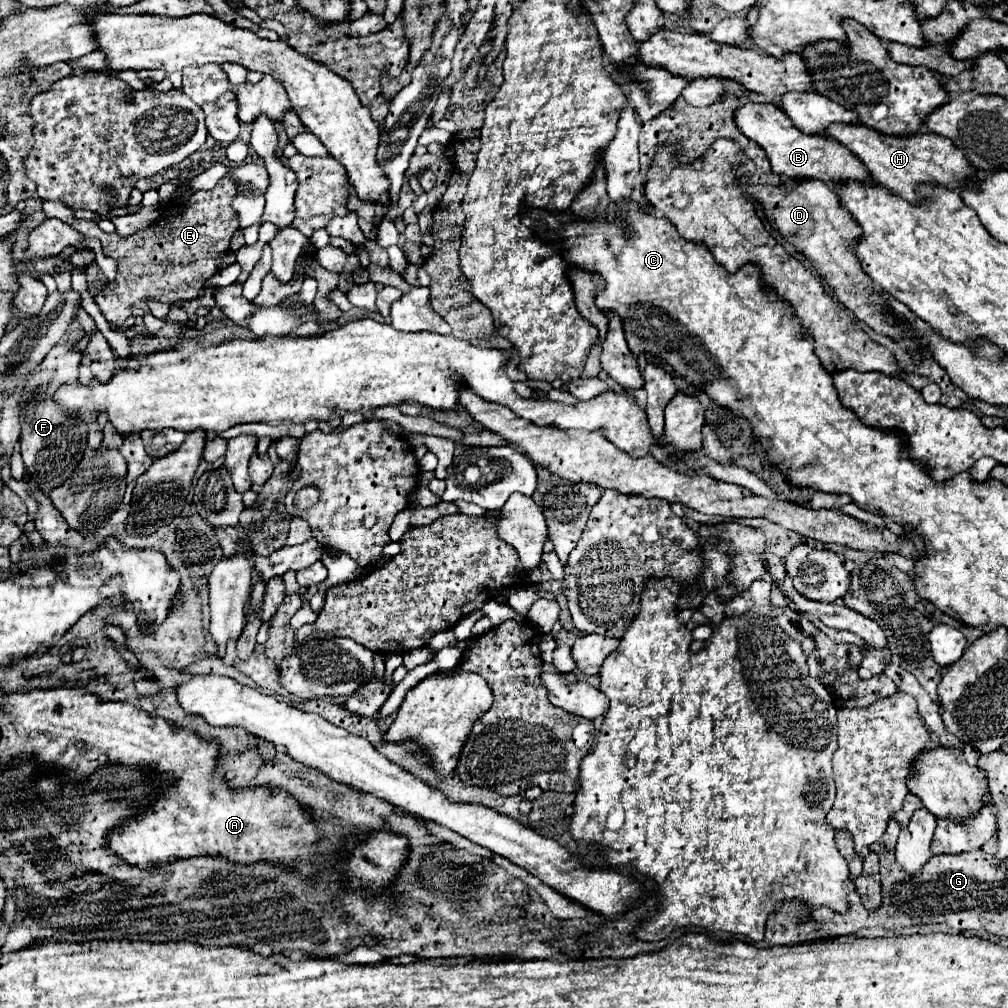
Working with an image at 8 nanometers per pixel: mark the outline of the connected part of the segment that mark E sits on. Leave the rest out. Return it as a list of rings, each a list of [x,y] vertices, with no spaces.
[[[222,178],[214,190],[208,190],[208,192],[200,190],[200,192],[192,194],[188,200],[184,200],[184,204],[180,208],[166,206],[162,210],[160,224],[140,230],[128,238],[110,238],[110,234],[102,232],[96,222],[76,218],[76,222],[72,222],[72,228],[76,228],[78,232],[82,232],[88,238],[98,238],[102,242],[104,254],[118,262],[118,278],[114,282],[110,282],[102,294],[96,296],[96,304],[102,310],[102,314],[106,316],[106,320],[112,324],[124,324],[124,320],[132,314],[132,304],[136,300],[142,300],[142,302],[146,298],[154,298],[158,302],[194,300],[198,296],[200,288],[204,286],[204,282],[218,270],[218,266],[216,266],[218,256],[222,256],[224,252],[230,250],[230,238],[240,228],[238,216],[232,208],[234,196],[236,196],[236,184],[232,184],[228,178]]]

